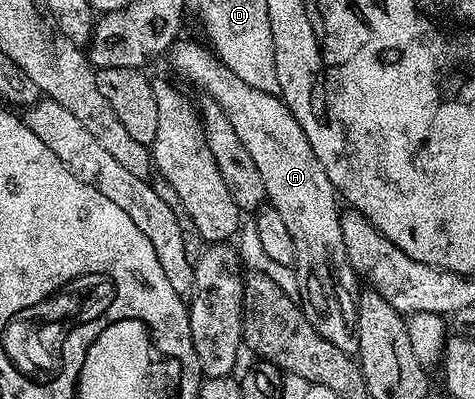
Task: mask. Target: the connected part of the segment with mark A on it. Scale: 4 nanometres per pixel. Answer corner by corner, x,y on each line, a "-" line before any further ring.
177,39
170,49
172,64
198,87
205,88
203,91
222,106
226,118
230,118
230,126
234,126
234,134
238,134
238,142
242,142
250,158
254,158
267,203
282,214
282,222
286,222
286,230
290,230
296,255
294,271
300,287
298,303
310,326
314,326
326,342
334,342
338,350
359,353
357,301
354,299
358,277
346,258
346,242
342,242
341,209
336,208
338,193
330,178
326,178
326,170
322,170
314,146
310,146
302,126
298,126
298,118
294,118
279,96
254,90
254,86
242,82
234,70
226,67
211,47
203,48
196,40
184,39

